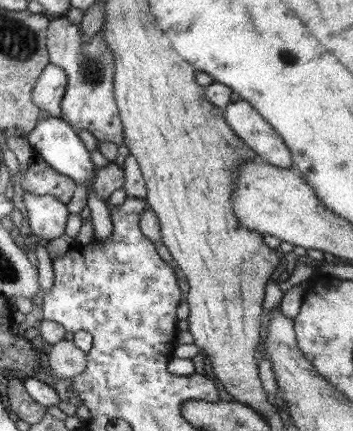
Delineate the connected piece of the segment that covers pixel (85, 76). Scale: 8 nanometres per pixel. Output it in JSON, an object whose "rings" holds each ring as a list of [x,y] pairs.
{"rings":[[[67,16],[52,18],[47,30],[47,52],[50,64],[61,68],[67,76],[65,96],[61,102],[62,119],[76,131],[91,132],[99,142],[124,144],[124,126],[114,98],[115,60],[112,50],[103,40],[103,32],[85,40],[79,23],[71,23]]]}

